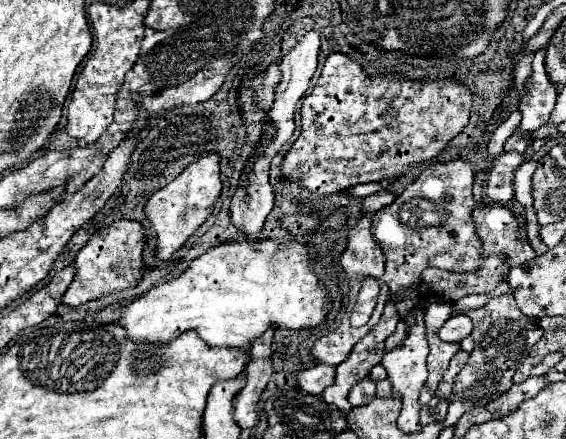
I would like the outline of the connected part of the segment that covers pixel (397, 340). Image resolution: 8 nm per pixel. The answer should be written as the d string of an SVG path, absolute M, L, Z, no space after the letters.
M399 322L399 324L397 324L397 330L385 341L386 351L397 348L405 338L407 338L407 324L405 324L405 322Z

